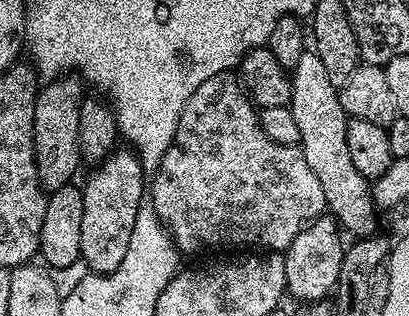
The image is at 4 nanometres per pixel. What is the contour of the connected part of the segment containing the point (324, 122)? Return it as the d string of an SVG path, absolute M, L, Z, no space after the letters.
M304 51L303 57L290 73L291 103L289 105L299 131L298 147L303 150L309 170L317 174L321 190L325 190L326 211L339 221L344 229L352 232L352 237L362 238L372 235L375 228L377 205L372 196L372 185L353 166L353 157L349 155L349 145L345 143L348 114L339 101L336 84L329 82L329 74L321 58L314 51Z

